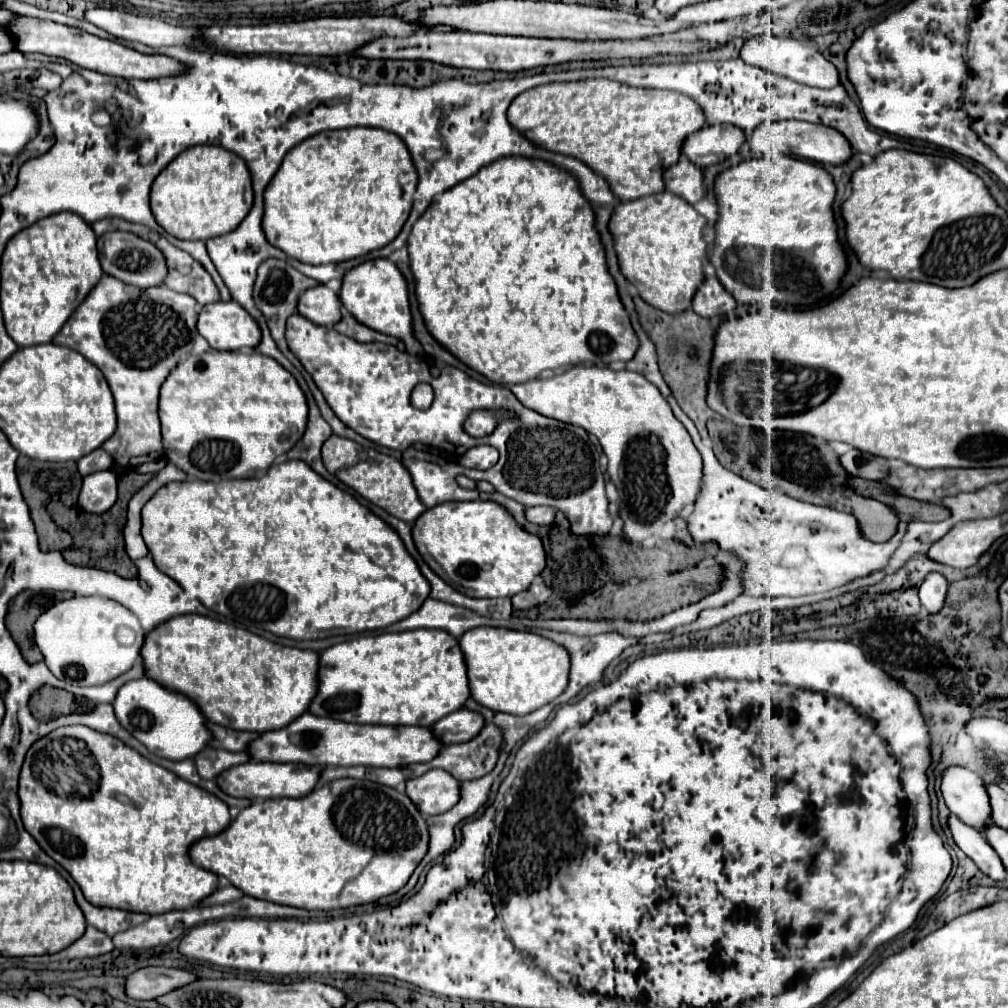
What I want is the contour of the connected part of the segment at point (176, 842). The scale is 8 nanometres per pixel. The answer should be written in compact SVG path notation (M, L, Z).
M62 726L54 732L50 732L48 736L44 736L42 740L38 740L26 754L22 772L20 772L20 814L22 814L22 822L24 828L34 836L34 840L40 844L40 848L54 858L64 870L68 870L68 874L74 878L74 882L80 886L80 890L84 892L86 900L92 902L94 906L106 906L106 908L122 908L128 912L144 912L144 914L166 914L170 910L186 910L190 906L200 904L204 898L208 898L216 888L218 888L218 876L214 872L206 872L204 868L198 868L190 856L188 850L194 842L206 838L206 836L214 836L218 834L218 830L226 830L232 822L228 806L216 798L214 794L178 778L174 772L150 762L148 758L140 756L134 748L126 746L122 740L110 736L110 734L102 734L96 730L90 730L86 726Z

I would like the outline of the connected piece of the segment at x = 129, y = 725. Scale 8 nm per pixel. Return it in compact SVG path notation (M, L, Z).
M142 676L126 682L118 694L118 722L152 754L168 760L186 760L200 754L214 738L206 726L206 718L198 706L184 694L162 688L156 680Z

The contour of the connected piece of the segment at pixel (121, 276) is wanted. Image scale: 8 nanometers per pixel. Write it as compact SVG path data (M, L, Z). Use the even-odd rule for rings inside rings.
M106 232L104 236L98 238L98 252L100 252L100 264L106 274L118 278L124 284L136 286L136 288L152 288L164 284L168 276L168 264L164 254L148 240L142 240L140 236L132 232Z

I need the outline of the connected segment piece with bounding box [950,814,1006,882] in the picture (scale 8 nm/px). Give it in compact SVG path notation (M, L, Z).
M950 814L950 830L954 836L956 846L974 860L974 864L980 868L982 874L986 874L988 878L1000 882L1006 878L1006 870L996 854L996 850L986 842L986 838L982 838L982 834L978 834L976 830L970 830L970 826L958 822L958 818L954 818Z

